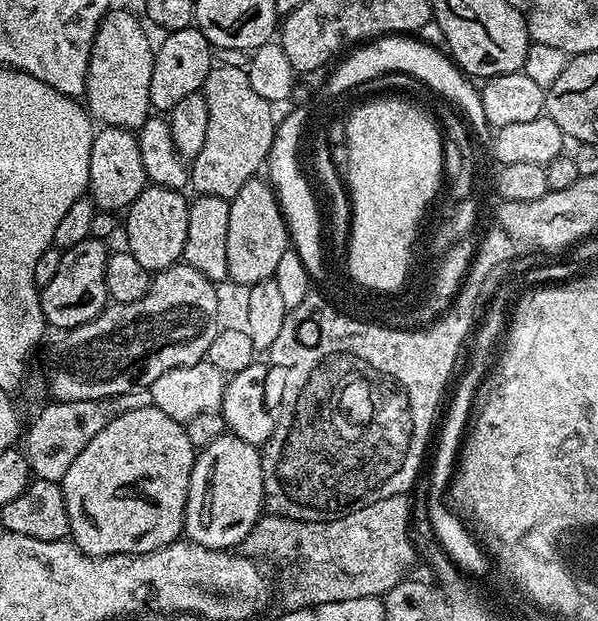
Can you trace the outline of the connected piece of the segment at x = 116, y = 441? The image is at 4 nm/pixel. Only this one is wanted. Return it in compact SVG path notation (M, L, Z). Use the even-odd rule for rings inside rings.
M151 406L147 409L131 409L130 411L114 414L110 418L109 423L103 425L103 429L99 429L95 433L95 437L91 437L91 441L87 441L87 445L83 448L83 453L79 453L79 457L75 457L75 462L72 463L71 469L67 469L67 473L60 481L61 492L67 501L69 535L72 542L76 543L79 550L91 557L103 557L104 555L146 555L152 551L163 549L168 543L178 542L182 538L185 529L187 489L189 488L189 478L191 477L194 458L195 448L188 437L186 428L182 424L176 423L171 417L167 417L167 413L163 413L158 407Z

